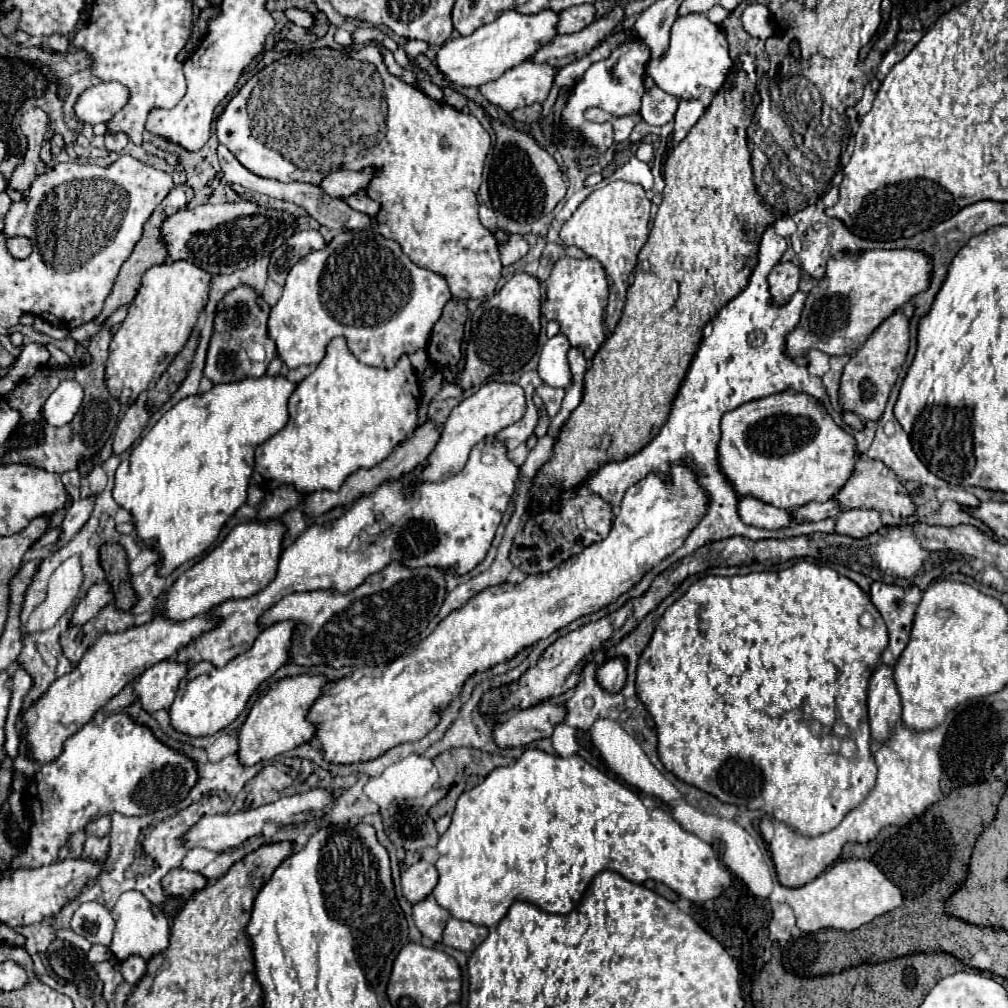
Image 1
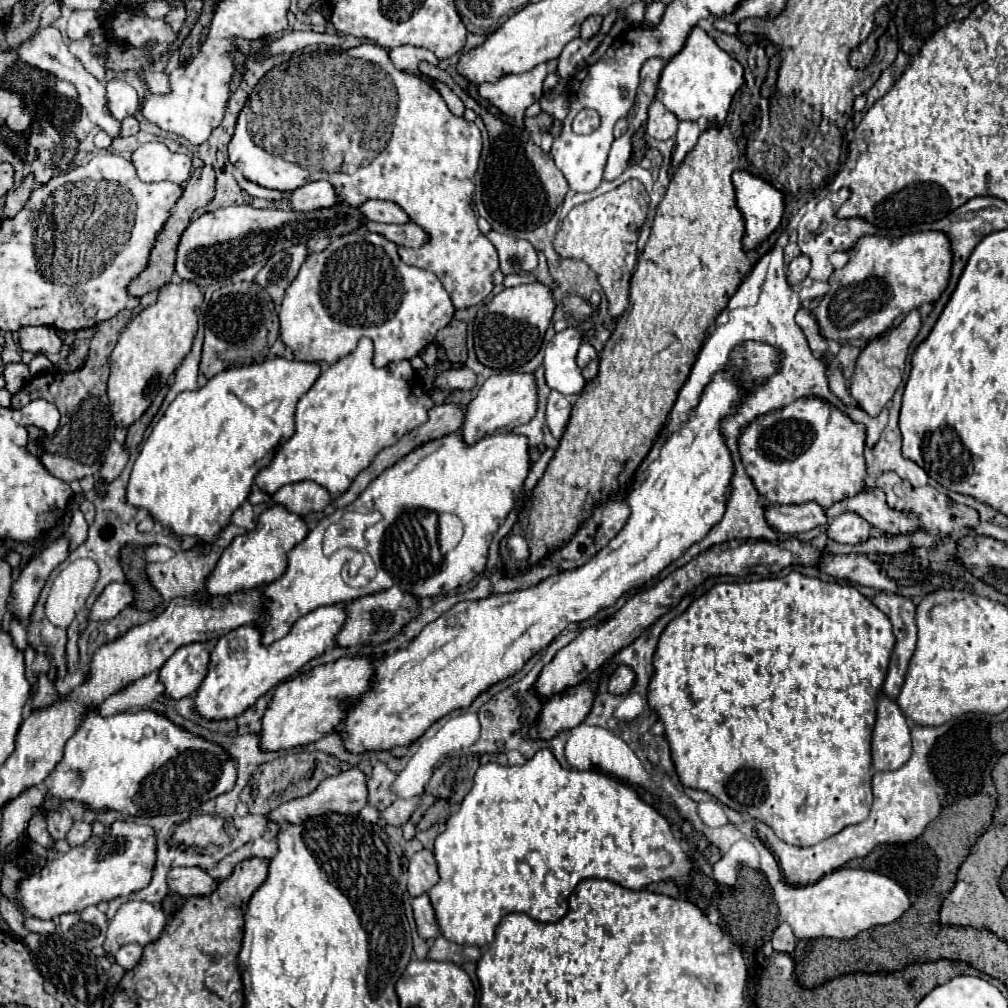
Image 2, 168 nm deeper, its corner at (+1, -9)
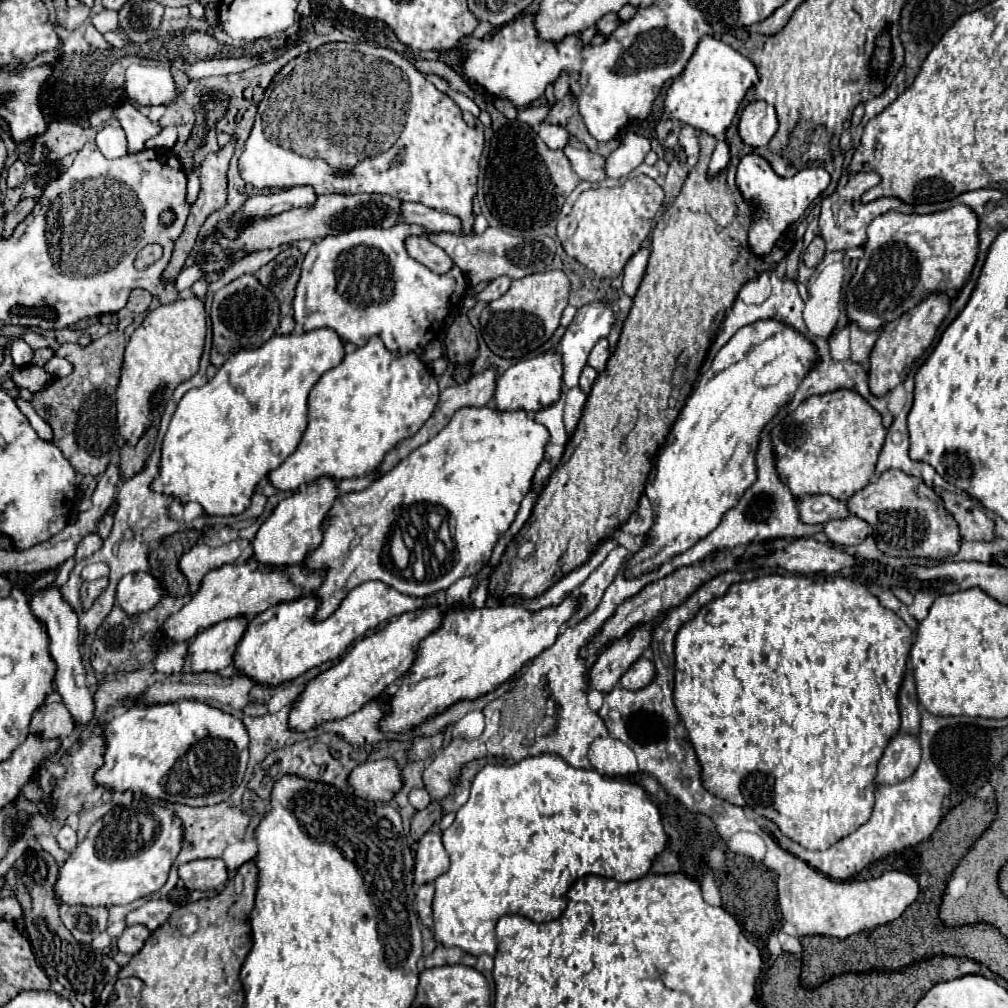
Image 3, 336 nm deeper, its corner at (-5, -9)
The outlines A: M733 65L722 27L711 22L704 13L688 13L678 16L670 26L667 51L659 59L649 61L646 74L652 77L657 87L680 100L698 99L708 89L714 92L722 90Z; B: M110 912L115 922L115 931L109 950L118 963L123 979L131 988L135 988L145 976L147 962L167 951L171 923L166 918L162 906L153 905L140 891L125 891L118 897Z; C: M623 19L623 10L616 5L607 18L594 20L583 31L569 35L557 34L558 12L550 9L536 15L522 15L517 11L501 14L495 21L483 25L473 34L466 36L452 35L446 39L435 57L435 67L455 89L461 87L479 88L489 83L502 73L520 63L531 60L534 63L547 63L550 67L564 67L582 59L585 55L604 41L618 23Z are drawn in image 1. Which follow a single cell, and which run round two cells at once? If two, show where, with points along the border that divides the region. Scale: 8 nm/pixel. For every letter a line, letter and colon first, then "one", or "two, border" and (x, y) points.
A: one
B: two, border (146, 962), (140, 956), (133, 955), (118, 963)
C: two, border (557, 34), (551, 40), (545, 42), (530, 59)

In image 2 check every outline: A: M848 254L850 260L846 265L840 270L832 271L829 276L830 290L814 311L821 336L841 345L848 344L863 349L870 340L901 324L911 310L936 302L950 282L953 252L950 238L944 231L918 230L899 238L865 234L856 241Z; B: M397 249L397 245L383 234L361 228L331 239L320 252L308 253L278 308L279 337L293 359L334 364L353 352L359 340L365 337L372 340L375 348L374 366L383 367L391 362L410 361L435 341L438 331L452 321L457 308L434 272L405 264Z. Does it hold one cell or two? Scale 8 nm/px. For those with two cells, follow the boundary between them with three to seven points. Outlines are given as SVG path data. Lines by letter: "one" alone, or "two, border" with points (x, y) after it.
A: one
B: one

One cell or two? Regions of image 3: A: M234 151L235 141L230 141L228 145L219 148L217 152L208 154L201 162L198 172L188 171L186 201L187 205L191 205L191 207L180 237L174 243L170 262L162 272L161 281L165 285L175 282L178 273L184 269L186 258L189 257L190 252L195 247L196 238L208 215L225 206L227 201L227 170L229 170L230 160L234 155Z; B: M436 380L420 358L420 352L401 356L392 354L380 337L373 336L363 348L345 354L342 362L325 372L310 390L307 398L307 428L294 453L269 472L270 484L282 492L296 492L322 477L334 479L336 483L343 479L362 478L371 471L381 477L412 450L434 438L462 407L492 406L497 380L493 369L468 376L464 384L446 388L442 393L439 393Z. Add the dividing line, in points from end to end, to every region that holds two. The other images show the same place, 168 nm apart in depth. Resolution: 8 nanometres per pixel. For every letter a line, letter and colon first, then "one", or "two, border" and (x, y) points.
A: two, border (198, 172), (199, 192), (191, 205)
B: two, border (439, 393), (433, 412), (414, 433), (398, 441), (384, 455), (376, 471)

